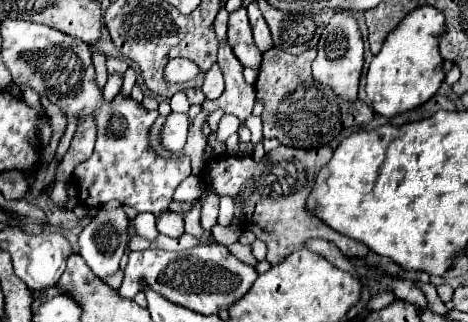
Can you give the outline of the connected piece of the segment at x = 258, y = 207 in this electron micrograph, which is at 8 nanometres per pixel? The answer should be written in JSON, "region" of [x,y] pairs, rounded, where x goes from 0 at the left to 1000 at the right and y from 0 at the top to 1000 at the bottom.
{"region":[[[434,345],[417,363],[404,370],[404,419],[395,444],[395,481],[408,488],[412,512],[412,543],[421,543],[451,593],[459,593],[468,612],[489,606],[498,618],[515,618],[524,637],[524,717],[536,705],[549,742],[566,748],[571,767],[571,811],[579,823],[600,817],[618,786],[639,780],[652,767],[652,755],[669,736],[699,742],[716,755],[729,786],[741,804],[780,804],[788,773],[746,736],[733,736],[703,711],[690,686],[656,661],[652,624],[669,587],[673,550],[682,525],[703,506],[712,463],[703,457],[677,457],[677,463],[635,463],[635,457],[613,457],[596,450],[579,475],[566,475],[558,500],[541,500],[536,481],[455,481],[438,488],[438,419],[434,419],[434,388],[442,376],[442,357]]]}

